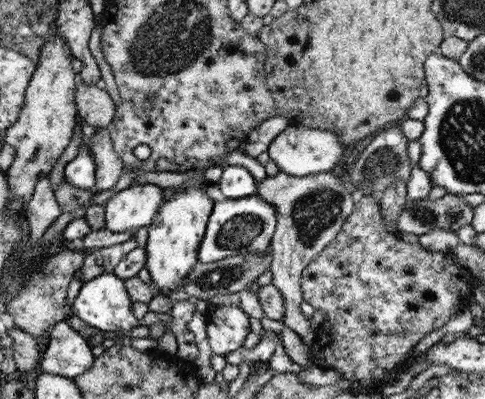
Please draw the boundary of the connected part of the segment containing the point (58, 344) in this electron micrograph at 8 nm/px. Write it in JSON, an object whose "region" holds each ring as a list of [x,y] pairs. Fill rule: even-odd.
{"region":[[[61,321],[50,331],[47,347],[39,361],[43,373],[74,379],[92,366],[95,358],[92,346],[71,324]]]}

